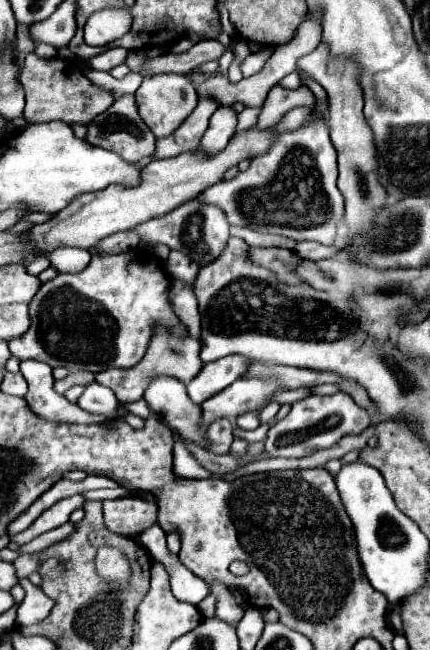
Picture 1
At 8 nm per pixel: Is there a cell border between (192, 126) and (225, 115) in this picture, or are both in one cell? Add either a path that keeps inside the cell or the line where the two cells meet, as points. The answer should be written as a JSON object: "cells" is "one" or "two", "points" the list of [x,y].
{"cells":"two","points":[[198,150],[200,140],[208,129],[212,114],[221,105]]}

